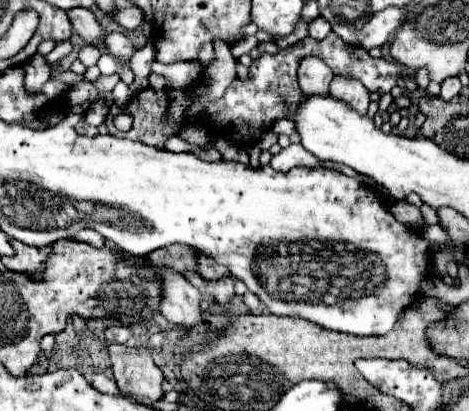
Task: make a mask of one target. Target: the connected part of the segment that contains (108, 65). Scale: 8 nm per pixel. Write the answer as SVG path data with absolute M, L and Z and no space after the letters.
M103 53L97 62L97 66L100 70L101 75L112 75L116 72L116 69L119 65L130 68L130 62L122 62L116 58L113 58L112 55L108 53Z

